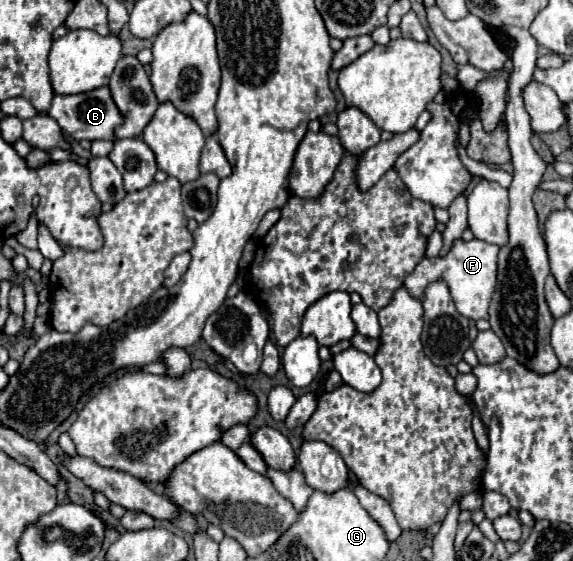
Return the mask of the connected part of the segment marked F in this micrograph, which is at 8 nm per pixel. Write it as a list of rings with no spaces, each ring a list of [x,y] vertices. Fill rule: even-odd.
[[[456,240],[452,250],[440,258],[424,258],[416,270],[412,274],[406,276],[404,286],[410,290],[412,296],[416,298],[424,298],[424,288],[432,282],[432,280],[444,280],[450,286],[454,304],[458,308],[458,312],[468,318],[468,320],[488,320],[488,306],[492,300],[492,292],[496,288],[496,260],[498,260],[498,246],[494,244],[486,244],[482,240]]]

